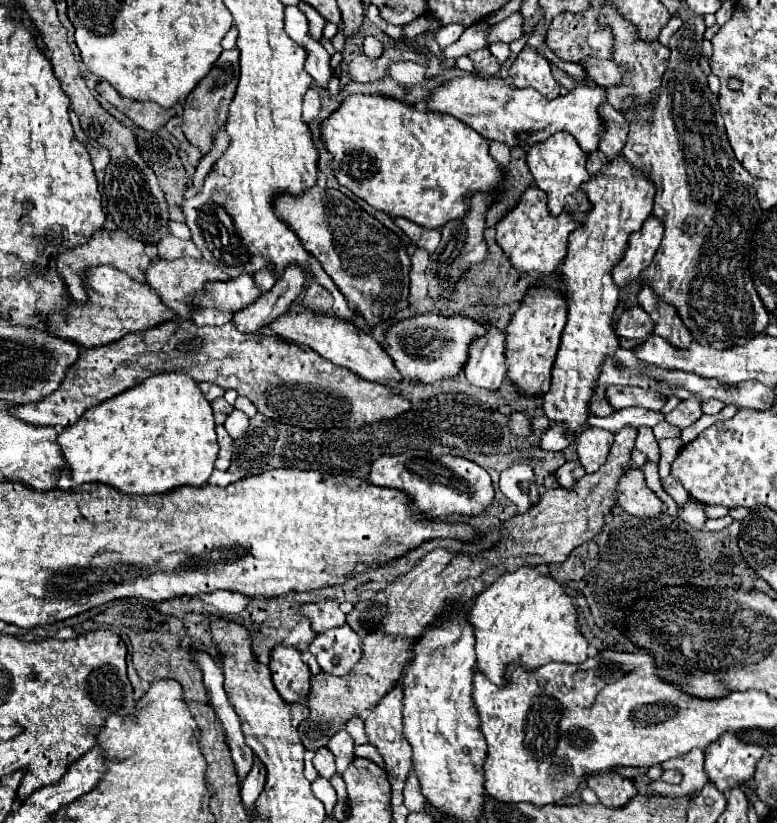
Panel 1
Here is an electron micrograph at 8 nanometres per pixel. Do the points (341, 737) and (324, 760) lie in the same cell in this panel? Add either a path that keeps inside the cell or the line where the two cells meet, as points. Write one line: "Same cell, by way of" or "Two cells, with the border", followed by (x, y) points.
Two cells, with the border (326, 747), (334, 753), (335, 761), (337, 764), (337, 772)

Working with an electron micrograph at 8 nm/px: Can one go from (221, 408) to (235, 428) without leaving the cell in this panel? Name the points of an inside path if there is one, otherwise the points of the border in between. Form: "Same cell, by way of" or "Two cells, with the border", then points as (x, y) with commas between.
Two cells, with the border (224, 425), (224, 422), (226, 422), (228, 416), (230, 416), (230, 414), (235, 409)

